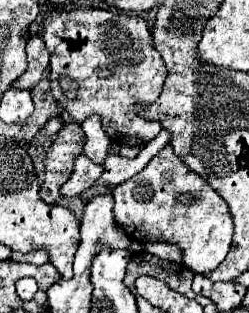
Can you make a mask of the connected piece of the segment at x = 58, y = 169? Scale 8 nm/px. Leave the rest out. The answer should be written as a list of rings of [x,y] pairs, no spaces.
[[[57,113],[55,117],[63,121],[63,127],[45,155],[45,181],[41,183],[39,191],[41,199],[51,205],[61,199],[59,189],[73,173],[73,161],[83,153],[85,145],[85,133],[79,123],[71,121],[65,113]]]

